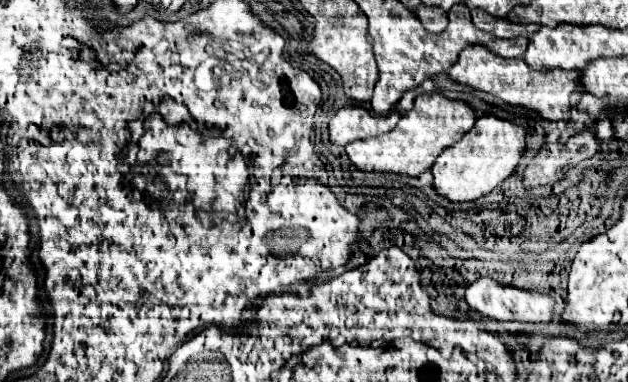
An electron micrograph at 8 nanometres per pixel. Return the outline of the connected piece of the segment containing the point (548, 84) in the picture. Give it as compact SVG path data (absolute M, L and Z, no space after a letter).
M481 44L467 46L459 54L459 60L449 68L449 76L461 84L489 92L507 104L525 106L545 120L569 120L569 96L577 90L583 90L581 70L533 70L523 58L503 58Z

